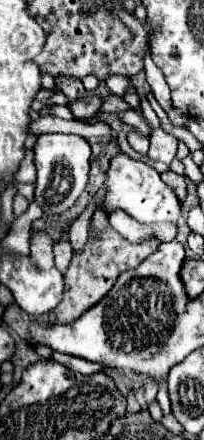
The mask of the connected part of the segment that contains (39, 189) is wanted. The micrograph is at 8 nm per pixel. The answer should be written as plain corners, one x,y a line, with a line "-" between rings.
51,133
51,135
39,135
33,149
35,149
35,167
37,167
35,203
43,209
45,215
69,211
87,185
89,159
91,159
89,143
79,135

